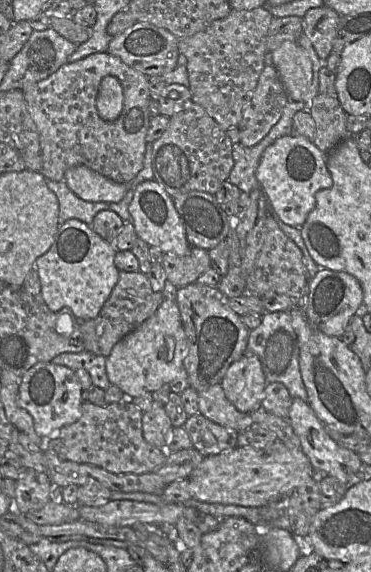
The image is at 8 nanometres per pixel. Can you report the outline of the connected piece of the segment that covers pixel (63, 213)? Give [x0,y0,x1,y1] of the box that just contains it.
[47,180,111,226]

